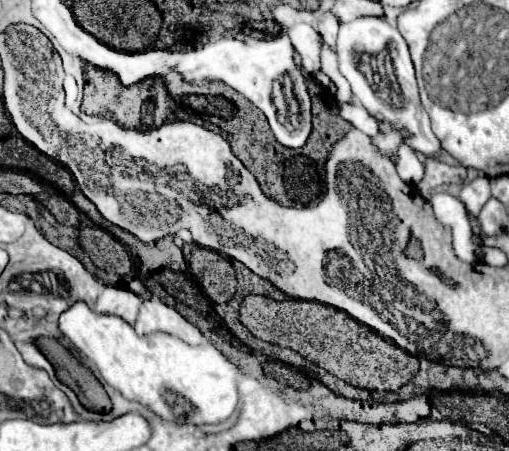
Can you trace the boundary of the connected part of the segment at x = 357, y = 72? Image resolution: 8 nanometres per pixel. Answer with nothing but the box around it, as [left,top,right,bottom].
[337,17,441,155]

